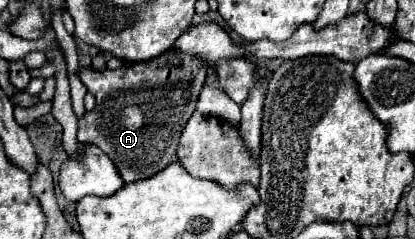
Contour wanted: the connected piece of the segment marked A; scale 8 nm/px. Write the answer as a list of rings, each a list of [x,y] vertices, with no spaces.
[[[166,54],[158,60],[140,62],[134,68],[106,68],[104,72],[78,70],[82,84],[96,96],[96,108],[78,122],[78,140],[102,148],[116,164],[124,182],[150,178],[168,166],[176,154],[184,124],[196,110],[208,64],[196,56],[180,56],[180,66],[176,66],[172,58]]]

